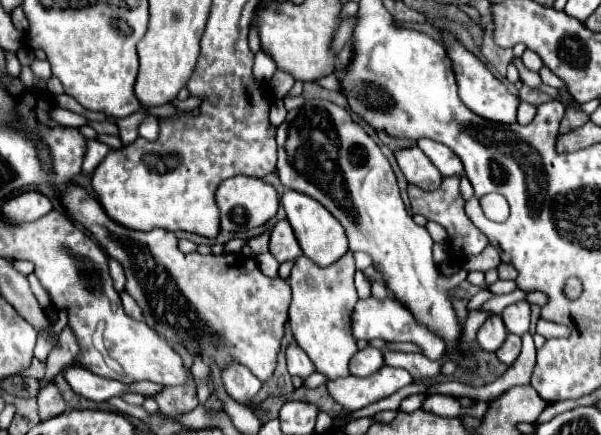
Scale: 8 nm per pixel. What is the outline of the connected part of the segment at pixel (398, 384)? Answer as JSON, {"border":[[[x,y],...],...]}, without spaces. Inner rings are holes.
{"border":[[[384,365],[378,373],[370,377],[344,377],[328,381],[330,395],[344,407],[344,411],[356,411],[370,403],[376,403],[398,389],[412,383],[412,377],[404,369],[394,369]]]}

